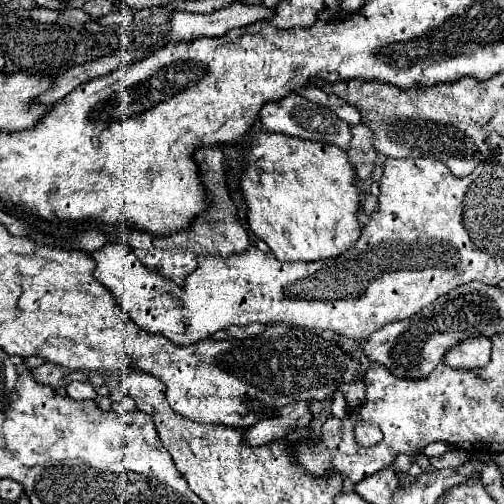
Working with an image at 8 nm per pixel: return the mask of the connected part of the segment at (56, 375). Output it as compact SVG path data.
M43 363L41 367L33 369L31 373L33 373L33 379L37 383L41 383L41 385L49 385L53 389L67 385L65 383L65 373L57 365L53 365L53 363Z

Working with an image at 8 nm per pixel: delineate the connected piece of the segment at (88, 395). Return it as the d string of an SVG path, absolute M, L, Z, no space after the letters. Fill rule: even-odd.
M73 381L67 385L67 395L75 401L87 401L87 399L95 399L95 391L91 387L91 383L83 383L83 381Z

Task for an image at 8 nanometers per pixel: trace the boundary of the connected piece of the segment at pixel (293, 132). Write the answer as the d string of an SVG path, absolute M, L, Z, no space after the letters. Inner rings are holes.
M291 93L289 97L283 97L281 101L269 101L267 105L263 105L263 109L259 111L259 119L261 125L267 131L275 131L275 133L285 133L291 137L301 137L301 139L311 139L311 141L321 141L321 143L331 143L341 147L343 151L349 149L349 141L351 141L351 131L349 131L349 123L339 119L329 107L321 107L321 105L311 105L309 101L305 101L303 97L297 97L295 93Z

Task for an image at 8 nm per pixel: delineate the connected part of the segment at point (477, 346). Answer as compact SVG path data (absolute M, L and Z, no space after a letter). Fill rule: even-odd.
M471 337L463 339L457 345L453 345L443 361L451 367L461 367L461 369L475 369L483 367L485 361L491 357L491 339L489 337Z

